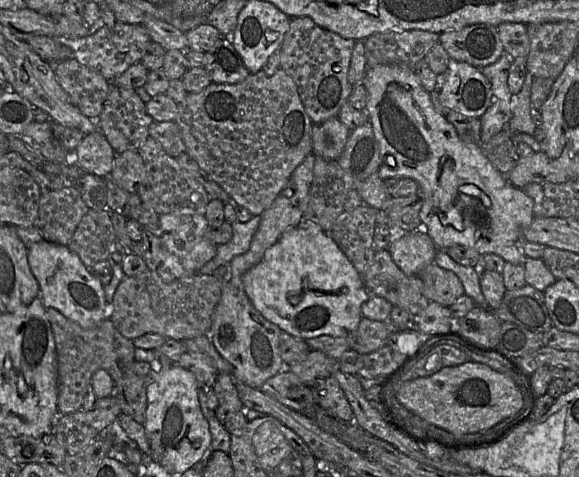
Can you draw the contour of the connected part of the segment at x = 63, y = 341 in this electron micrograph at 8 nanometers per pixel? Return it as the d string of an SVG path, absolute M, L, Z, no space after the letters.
M53 308L45 311L56 347L58 415L89 411L97 400L92 388L92 375L99 369L105 370L117 384L135 361L133 341L122 336L107 318L96 326L83 328Z

